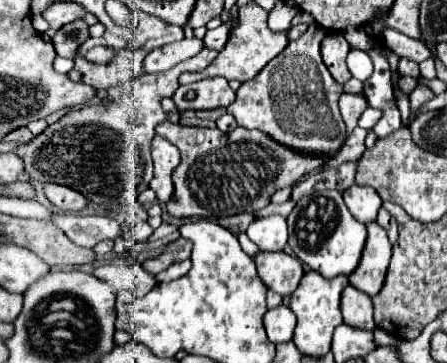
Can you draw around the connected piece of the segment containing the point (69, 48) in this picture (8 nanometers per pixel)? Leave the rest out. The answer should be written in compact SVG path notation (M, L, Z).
M74 21L74 23L68 23L66 27L58 29L56 35L52 37L54 39L54 49L60 57L68 57L68 59L74 59L78 47L90 37L88 33L88 25L84 21Z

